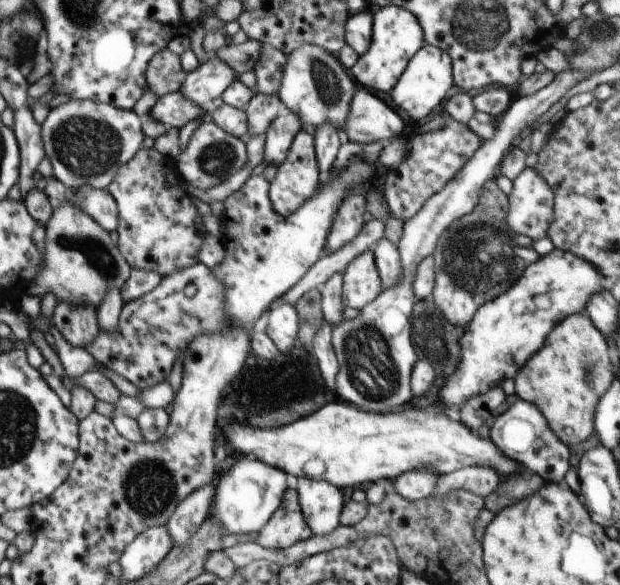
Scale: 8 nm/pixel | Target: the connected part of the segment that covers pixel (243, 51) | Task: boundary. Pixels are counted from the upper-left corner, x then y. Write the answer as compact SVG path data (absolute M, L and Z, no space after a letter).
M250 38L241 45L234 45L229 41L225 47L209 53L208 56L221 59L236 75L241 75L253 70L261 53L261 45L261 42Z

